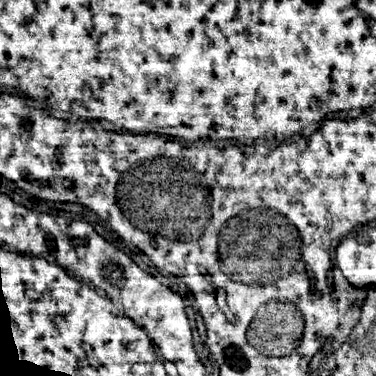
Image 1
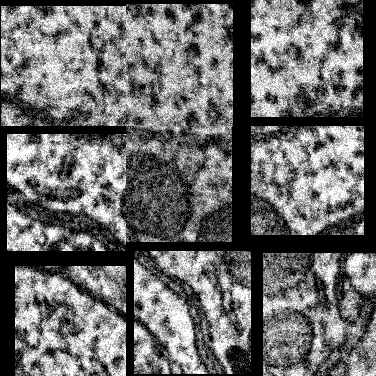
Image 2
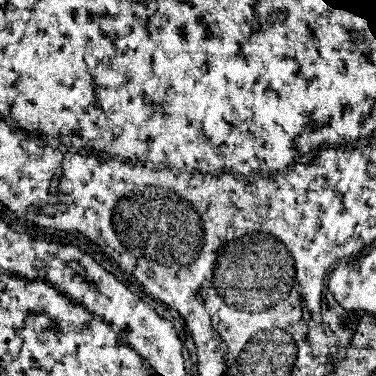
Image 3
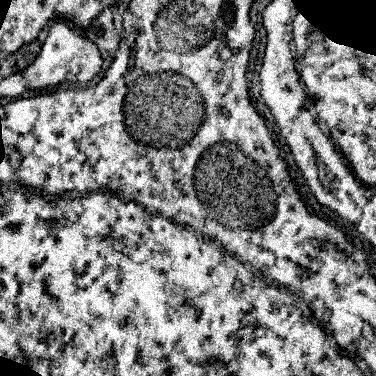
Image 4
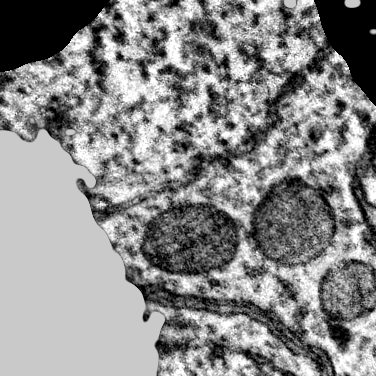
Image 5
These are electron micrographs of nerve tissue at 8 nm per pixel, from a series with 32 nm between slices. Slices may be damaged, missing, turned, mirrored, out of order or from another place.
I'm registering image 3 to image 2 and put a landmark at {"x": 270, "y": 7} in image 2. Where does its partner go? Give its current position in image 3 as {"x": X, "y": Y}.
{"x": 276, "y": 35}

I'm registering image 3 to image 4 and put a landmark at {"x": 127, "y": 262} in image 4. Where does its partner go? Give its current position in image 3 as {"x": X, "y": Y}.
{"x": 229, "y": 118}

